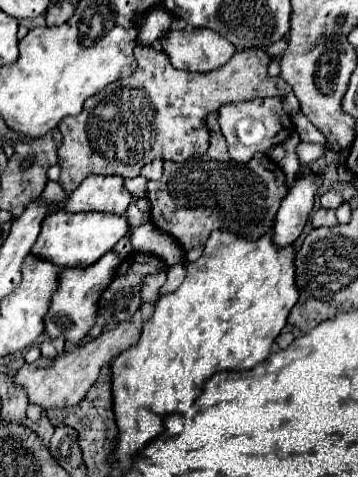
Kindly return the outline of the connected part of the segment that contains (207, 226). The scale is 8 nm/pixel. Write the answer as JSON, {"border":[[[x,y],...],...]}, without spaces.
{"border":[[[213,131],[211,147],[205,155],[191,157],[185,163],[163,161],[161,181],[149,181],[147,185],[151,221],[181,245],[185,243],[187,261],[201,257],[203,245],[213,229],[231,231],[251,241],[267,235],[285,195],[285,173],[273,159],[257,153],[249,163],[237,163],[227,153],[225,137]]]}

